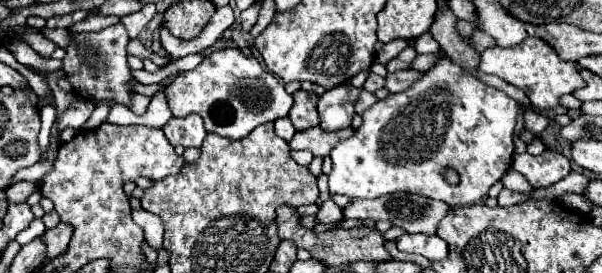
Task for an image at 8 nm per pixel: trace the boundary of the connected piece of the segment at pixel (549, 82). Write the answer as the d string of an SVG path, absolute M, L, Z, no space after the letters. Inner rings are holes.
M528 37L520 45L508 47L508 49L504 47L486 49L482 53L482 61L478 69L482 73L498 75L504 81L520 87L528 95L532 107L536 109L552 109L558 105L558 99L562 95L574 93L576 89L584 87L584 79L580 77L578 65L574 61L562 61L558 53L552 49L552 45L548 45L540 37Z

